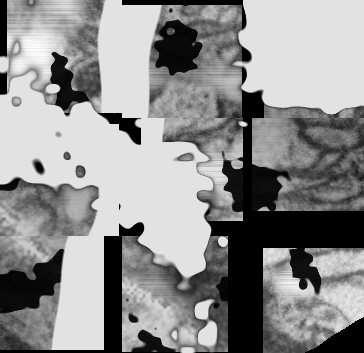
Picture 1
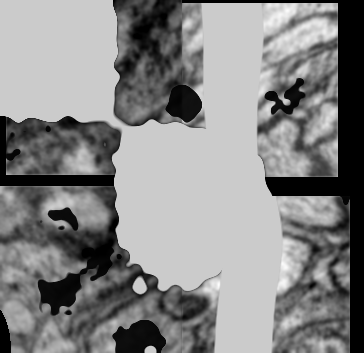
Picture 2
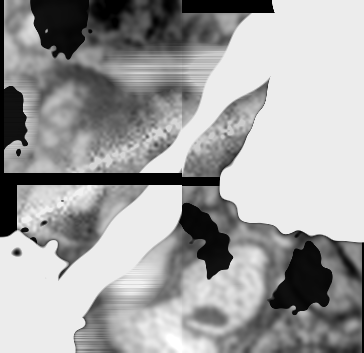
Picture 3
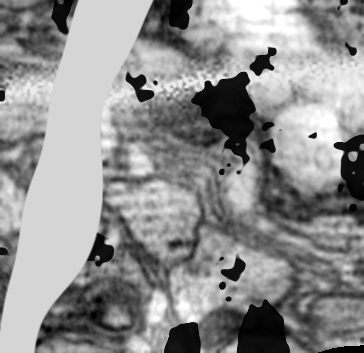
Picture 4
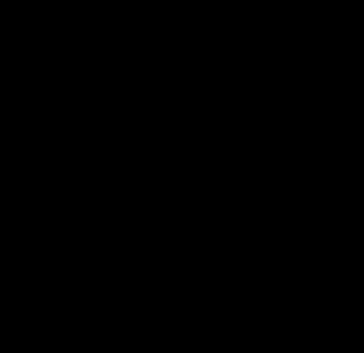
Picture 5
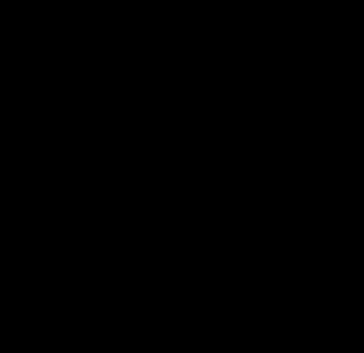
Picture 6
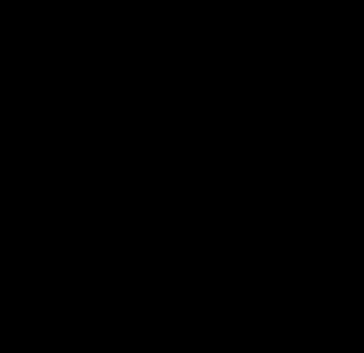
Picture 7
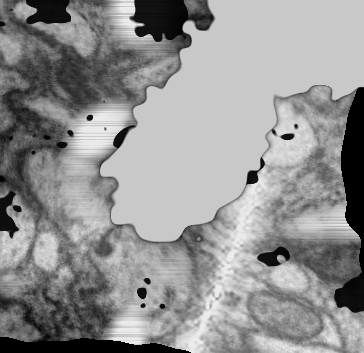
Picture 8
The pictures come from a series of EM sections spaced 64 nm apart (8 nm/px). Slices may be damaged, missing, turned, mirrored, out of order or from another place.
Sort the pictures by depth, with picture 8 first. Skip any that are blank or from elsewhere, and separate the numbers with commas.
8, 4, 3, 2, 1

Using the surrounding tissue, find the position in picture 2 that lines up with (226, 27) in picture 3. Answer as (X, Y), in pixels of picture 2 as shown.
(286, 17)

